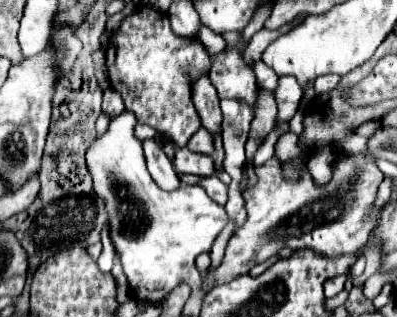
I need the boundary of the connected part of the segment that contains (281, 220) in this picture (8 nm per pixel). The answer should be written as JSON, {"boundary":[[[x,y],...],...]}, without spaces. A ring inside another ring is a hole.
{"boundary":[[[345,155],[345,157],[341,157],[333,165],[331,183],[325,185],[325,187],[315,187],[309,173],[307,173],[307,169],[303,169],[303,175],[301,175],[303,179],[295,185],[283,181],[281,167],[259,165],[259,167],[255,167],[255,175],[257,175],[257,183],[243,191],[247,219],[241,227],[237,227],[237,231],[229,239],[225,255],[221,259],[221,265],[203,273],[203,283],[201,283],[203,295],[207,295],[217,285],[229,283],[229,281],[237,279],[239,275],[249,273],[253,269],[253,265],[259,265],[259,263],[267,261],[269,257],[277,255],[283,247],[289,247],[293,251],[311,249],[311,251],[321,253],[325,257],[341,257],[341,255],[349,255],[349,253],[359,251],[367,243],[369,231],[373,229],[373,225],[377,221],[375,213],[371,213],[371,203],[375,201],[375,193],[377,193],[377,187],[381,183],[381,171],[373,165],[371,157],[363,157],[363,155]]]}

